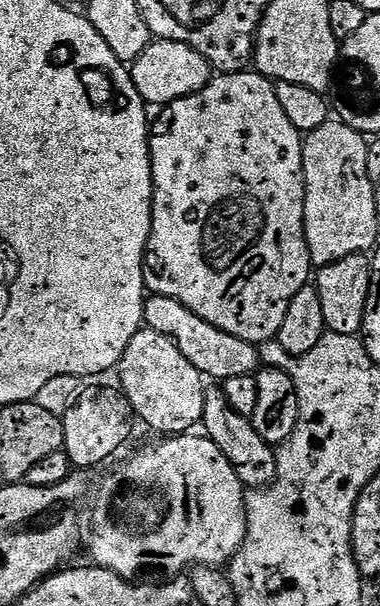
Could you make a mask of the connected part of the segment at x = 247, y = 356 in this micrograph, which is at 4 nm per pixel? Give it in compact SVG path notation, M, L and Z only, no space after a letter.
M150 295L144 301L143 308L144 325L158 333L169 336L177 346L181 354L185 355L193 366L196 366L204 377L213 379L215 382L222 382L233 378L237 374L252 375L260 367L260 349L236 336L225 334L225 330L217 330L204 319L198 318L188 307L182 306L175 299L164 296Z

